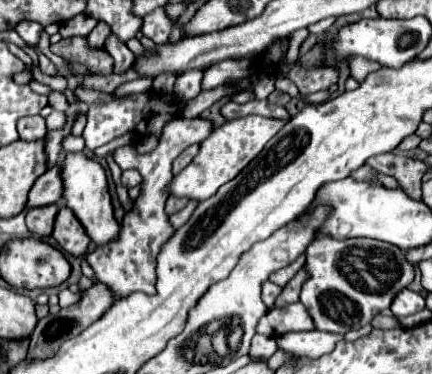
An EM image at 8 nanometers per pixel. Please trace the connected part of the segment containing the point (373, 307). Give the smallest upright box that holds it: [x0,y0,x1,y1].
[300,238,414,334]

